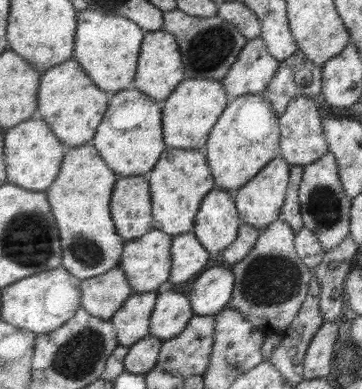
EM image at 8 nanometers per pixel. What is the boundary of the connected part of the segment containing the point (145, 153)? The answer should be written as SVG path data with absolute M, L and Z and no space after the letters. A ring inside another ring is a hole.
M133 87L129 90L121 90L113 94L115 98L111 98L111 108L107 112L107 120L103 120L99 126L93 144L99 148L99 152L103 152L103 158L107 160L107 164L111 168L115 168L117 174L123 176L139 176L145 172L151 172L161 157L161 154L167 148L164 140L164 124L161 122L161 110L159 106L147 96L146 92L141 92ZM127 104L135 104L133 108L133 120L139 120L139 126L129 128L129 130L119 130L113 126L113 116L117 114L119 108L127 106Z

